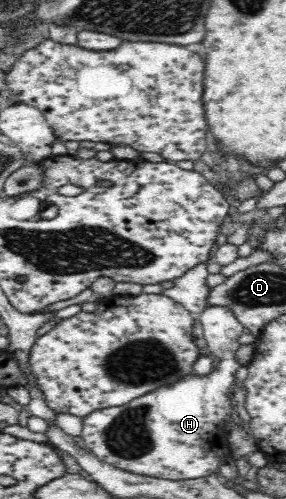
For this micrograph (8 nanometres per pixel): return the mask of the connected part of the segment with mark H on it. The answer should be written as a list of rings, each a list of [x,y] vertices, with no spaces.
[[[224,305],[207,306],[201,312],[200,321],[208,349],[219,359],[217,367],[213,367],[213,371],[207,375],[189,374],[171,385],[157,387],[141,397],[132,399],[125,405],[99,409],[82,417],[81,439],[99,460],[123,471],[171,481],[209,477],[218,473],[221,464],[232,462],[228,450],[227,426],[232,422],[233,410],[237,407],[233,391],[237,384],[235,375],[241,367],[233,355],[239,349],[237,338],[243,335],[244,325],[235,317],[231,308]]]

